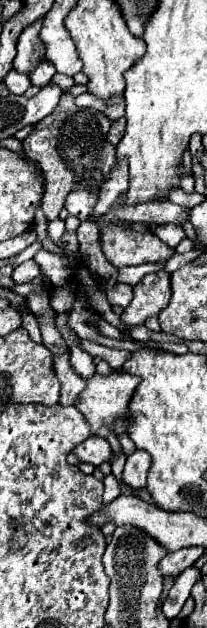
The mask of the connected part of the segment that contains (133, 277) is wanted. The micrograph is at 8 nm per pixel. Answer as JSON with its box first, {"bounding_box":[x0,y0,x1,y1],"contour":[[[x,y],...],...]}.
{"bounding_box":[118,263,164,285],"contour":[[[154,263],[154,265],[136,265],[136,267],[122,267],[118,269],[118,281],[136,285],[146,273],[156,273],[164,267],[164,263]]]}

